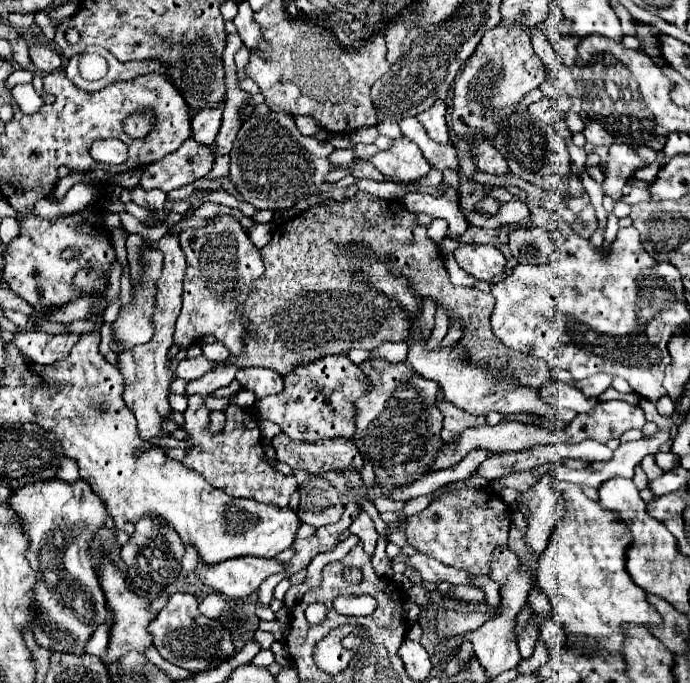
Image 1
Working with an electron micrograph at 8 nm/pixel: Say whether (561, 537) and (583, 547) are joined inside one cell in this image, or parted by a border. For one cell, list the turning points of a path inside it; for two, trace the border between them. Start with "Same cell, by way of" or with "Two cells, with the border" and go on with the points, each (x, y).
Same cell, by way of (572, 540)

